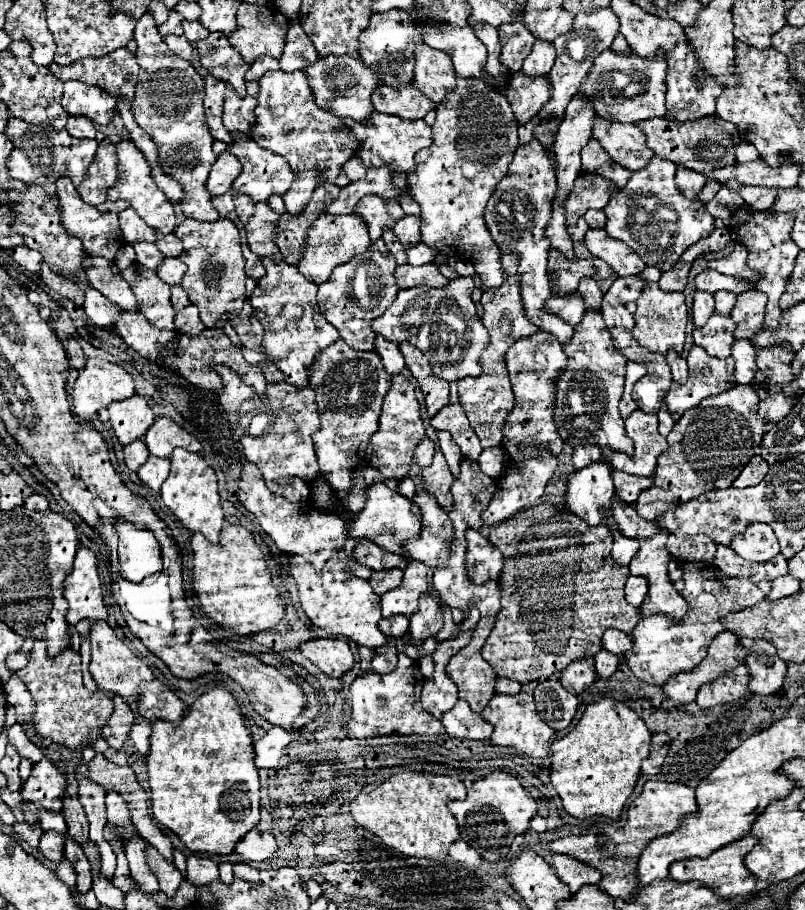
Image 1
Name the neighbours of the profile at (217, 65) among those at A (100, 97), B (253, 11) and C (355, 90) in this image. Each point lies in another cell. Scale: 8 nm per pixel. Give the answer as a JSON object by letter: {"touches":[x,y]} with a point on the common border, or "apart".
{"A":"apart","B":{"touches":[237,51]},"C":"apart"}

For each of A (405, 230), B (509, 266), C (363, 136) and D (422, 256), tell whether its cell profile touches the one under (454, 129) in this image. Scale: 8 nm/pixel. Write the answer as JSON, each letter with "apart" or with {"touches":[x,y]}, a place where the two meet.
{"A":{"touches":[419,228]},"B":{"touches":[501,264]},"C":{"touches":[421,150]},"D":{"touches":[430,245]}}

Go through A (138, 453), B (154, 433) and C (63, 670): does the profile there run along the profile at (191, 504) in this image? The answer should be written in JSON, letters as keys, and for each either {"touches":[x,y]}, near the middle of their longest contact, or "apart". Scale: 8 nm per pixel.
{"A":"apart","B":{"touches":[186,450]},"C":"apart"}

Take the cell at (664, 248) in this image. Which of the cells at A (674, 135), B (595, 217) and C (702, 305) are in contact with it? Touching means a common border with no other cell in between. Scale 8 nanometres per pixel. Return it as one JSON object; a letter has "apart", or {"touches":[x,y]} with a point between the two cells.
{"A":{"touches":[666,159]},"B":{"touches":[606,217]},"C":"apart"}

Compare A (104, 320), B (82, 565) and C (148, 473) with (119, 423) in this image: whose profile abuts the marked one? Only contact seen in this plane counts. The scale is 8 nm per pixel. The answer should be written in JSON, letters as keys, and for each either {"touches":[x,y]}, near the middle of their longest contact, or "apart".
{"A":"apart","B":"apart","C":"apart"}

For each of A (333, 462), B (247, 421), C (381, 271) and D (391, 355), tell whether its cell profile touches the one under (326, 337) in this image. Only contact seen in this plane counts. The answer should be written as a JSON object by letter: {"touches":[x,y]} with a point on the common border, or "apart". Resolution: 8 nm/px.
{"A":{"touches":[313,358]},"B":{"touches":[296,386]},"C":{"touches":[324,316]},"D":"apart"}

